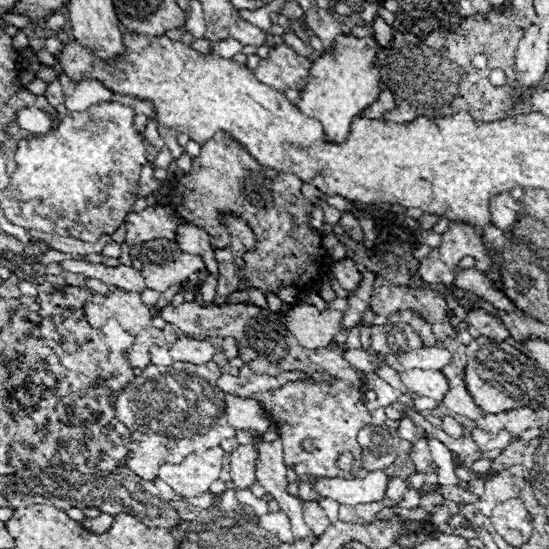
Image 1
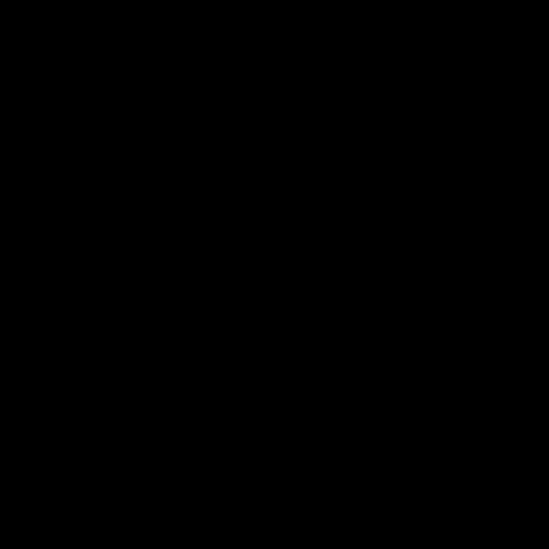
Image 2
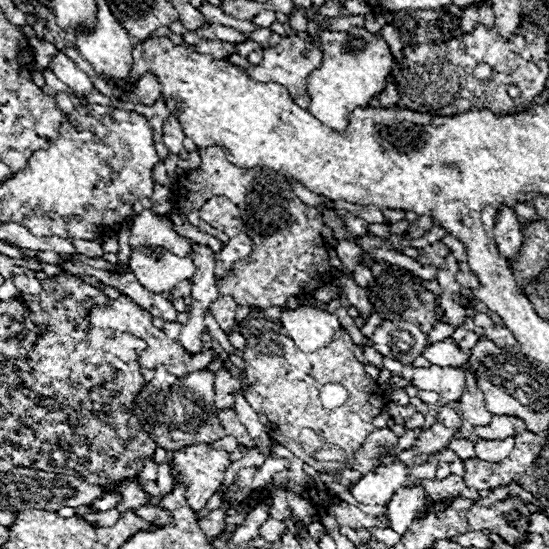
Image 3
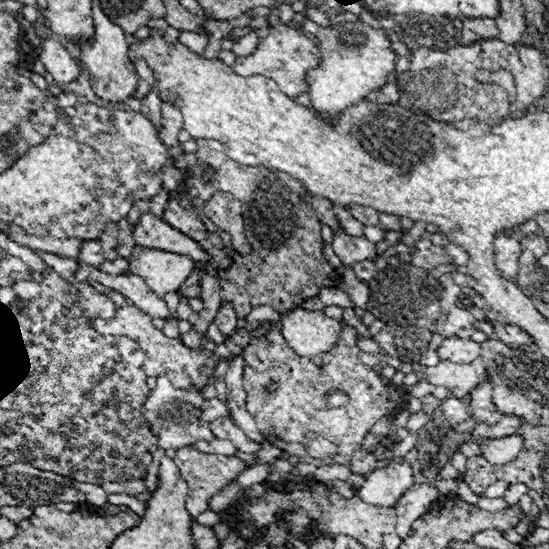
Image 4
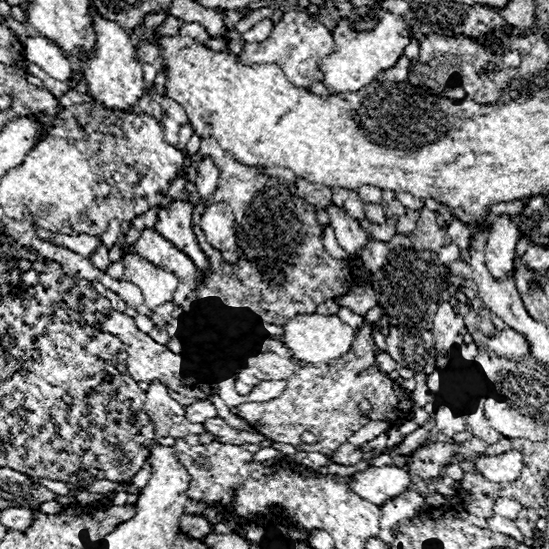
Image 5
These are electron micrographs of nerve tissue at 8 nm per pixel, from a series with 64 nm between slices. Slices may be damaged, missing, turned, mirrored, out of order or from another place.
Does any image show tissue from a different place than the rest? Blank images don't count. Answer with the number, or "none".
none

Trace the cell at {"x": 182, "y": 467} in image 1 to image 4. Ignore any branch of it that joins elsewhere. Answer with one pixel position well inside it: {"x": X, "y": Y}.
{"x": 206, "y": 475}

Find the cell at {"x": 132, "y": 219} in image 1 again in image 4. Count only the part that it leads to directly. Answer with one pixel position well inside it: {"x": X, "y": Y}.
{"x": 153, "y": 232}

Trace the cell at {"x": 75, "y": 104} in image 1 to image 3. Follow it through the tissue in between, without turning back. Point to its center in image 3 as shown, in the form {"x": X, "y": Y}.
{"x": 66, "y": 71}

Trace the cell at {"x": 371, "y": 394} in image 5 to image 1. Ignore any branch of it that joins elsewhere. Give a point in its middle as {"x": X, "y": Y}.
{"x": 333, "y": 414}

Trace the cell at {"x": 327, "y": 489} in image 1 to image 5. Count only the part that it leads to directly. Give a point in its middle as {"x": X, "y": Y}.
{"x": 379, "y": 483}

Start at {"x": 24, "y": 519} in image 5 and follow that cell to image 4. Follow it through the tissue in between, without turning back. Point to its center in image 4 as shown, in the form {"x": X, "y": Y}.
{"x": 15, "y": 514}

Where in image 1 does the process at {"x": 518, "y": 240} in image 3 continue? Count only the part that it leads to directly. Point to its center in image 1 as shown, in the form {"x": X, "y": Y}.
{"x": 504, "y": 210}

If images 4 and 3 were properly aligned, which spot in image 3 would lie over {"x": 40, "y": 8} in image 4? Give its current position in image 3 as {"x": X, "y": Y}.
{"x": 42, "y": 10}

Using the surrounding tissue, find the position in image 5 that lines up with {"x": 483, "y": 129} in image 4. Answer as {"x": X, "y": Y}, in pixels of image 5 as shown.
{"x": 489, "y": 105}

